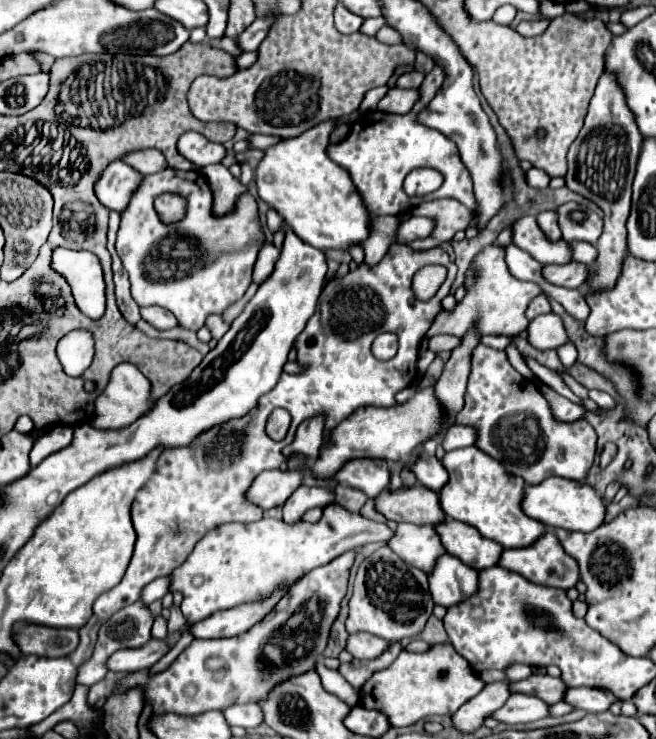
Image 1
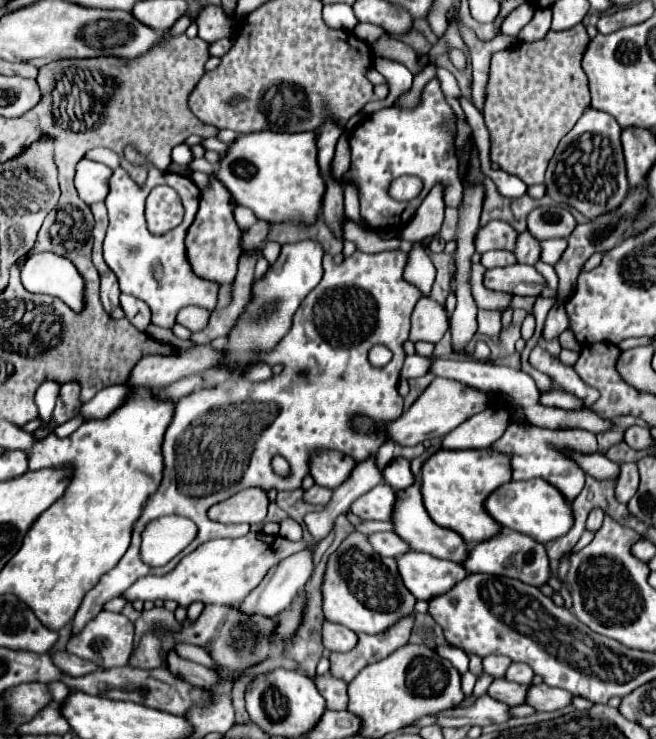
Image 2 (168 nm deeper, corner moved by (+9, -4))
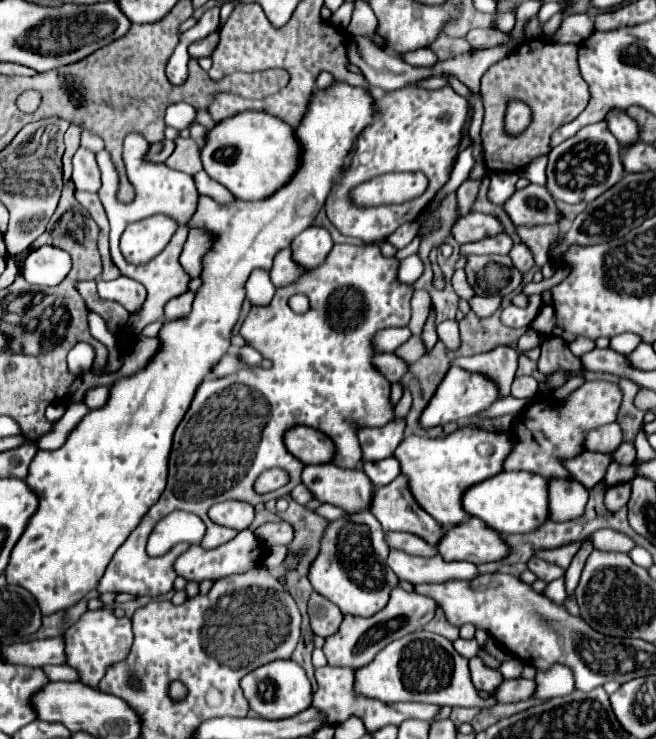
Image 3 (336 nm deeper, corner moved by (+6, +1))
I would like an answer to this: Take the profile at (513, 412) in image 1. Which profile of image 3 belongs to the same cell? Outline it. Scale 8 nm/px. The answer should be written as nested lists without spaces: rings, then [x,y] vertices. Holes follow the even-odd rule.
[[[554,477],[550,481],[550,519],[564,521],[580,517],[588,501],[588,489],[576,479]]]

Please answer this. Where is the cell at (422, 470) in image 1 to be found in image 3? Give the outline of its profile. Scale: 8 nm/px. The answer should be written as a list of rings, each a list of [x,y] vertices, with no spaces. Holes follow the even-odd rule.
[[[388,457],[376,463],[364,463],[364,473],[370,477],[370,481],[376,487],[384,487],[400,475],[400,463],[396,457]]]

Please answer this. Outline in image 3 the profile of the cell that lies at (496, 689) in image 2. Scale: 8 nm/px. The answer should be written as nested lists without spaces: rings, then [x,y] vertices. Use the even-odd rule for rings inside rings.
[[[478,657],[470,659],[470,673],[472,673],[474,687],[478,691],[486,691],[486,693],[494,693],[502,685],[502,681],[504,681],[500,671],[486,667]]]

